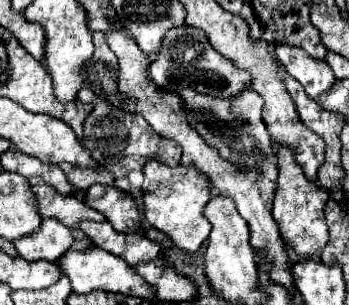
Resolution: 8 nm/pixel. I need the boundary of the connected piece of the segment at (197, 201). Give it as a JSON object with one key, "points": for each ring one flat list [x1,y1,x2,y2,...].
{"points":[[151,159,145,167,145,181,143,181,143,199,145,199,145,217,147,221,157,227,161,233,173,239,177,247,187,253,199,249,199,245,209,237,211,223,203,217,203,205,211,201,211,185,203,173,193,169,193,165,177,165,169,167,157,159]]}

